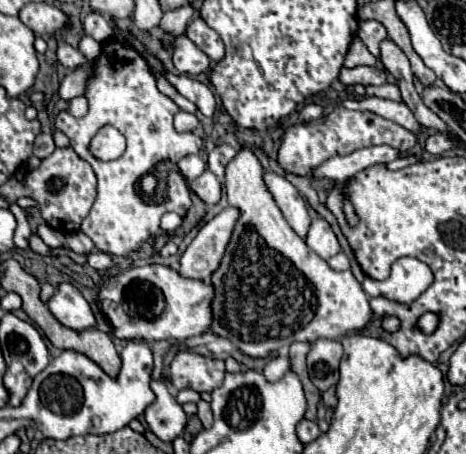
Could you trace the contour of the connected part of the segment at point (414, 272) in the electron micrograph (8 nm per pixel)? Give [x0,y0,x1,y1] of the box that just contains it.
[363,258,429,304]

